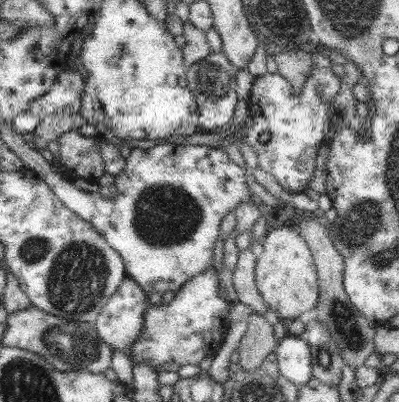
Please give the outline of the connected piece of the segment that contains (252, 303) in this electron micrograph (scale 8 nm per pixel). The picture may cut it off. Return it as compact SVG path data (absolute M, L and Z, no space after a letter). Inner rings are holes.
M251 249L239 251L236 266L233 268L232 281L239 300L248 304L253 312L264 316L268 310L255 282L257 258Z

